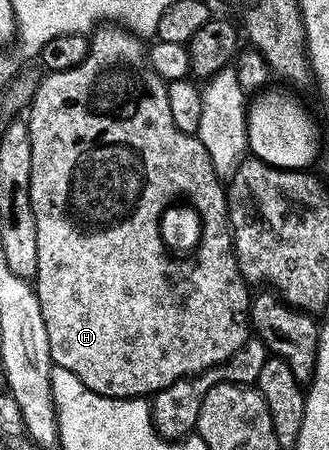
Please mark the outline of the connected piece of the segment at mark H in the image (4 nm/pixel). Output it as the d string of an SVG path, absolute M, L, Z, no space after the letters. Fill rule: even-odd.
M102 24L89 37L89 50L83 63L67 71L46 72L40 78L33 102L27 109L27 124L31 131L29 194L35 215L35 239L39 243L35 288L39 307L43 311L43 323L47 327L47 343L51 347L54 365L71 371L71 375L79 375L81 382L91 387L91 391L104 397L148 398L177 381L195 377L198 373L230 361L251 337L251 289L239 271L237 252L233 246L227 189L211 163L211 155L207 155L207 147L203 147L203 143L194 134L184 133L175 127L175 119L171 117L169 86L150 65L146 42L120 24ZM178 199L184 199L196 208L202 219L201 241L191 255L184 259L171 253L160 235L161 217L165 209Z

